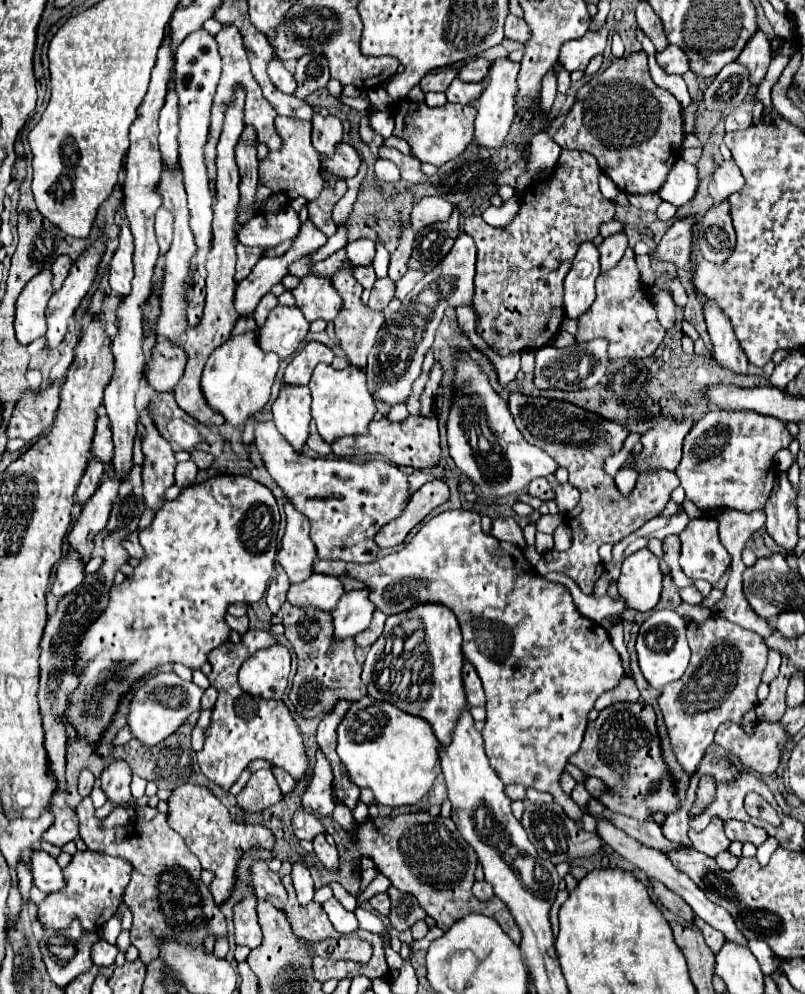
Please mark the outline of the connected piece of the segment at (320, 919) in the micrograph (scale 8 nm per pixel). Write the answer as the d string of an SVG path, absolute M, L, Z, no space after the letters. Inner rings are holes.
M285 875L283 885L287 889L288 901L285 905L285 915L291 921L291 927L295 937L313 945L313 943L321 943L325 939L339 939L341 935L333 929L327 913L323 911L323 907L315 901L311 901L309 905L299 905L293 887L293 881L289 875Z

